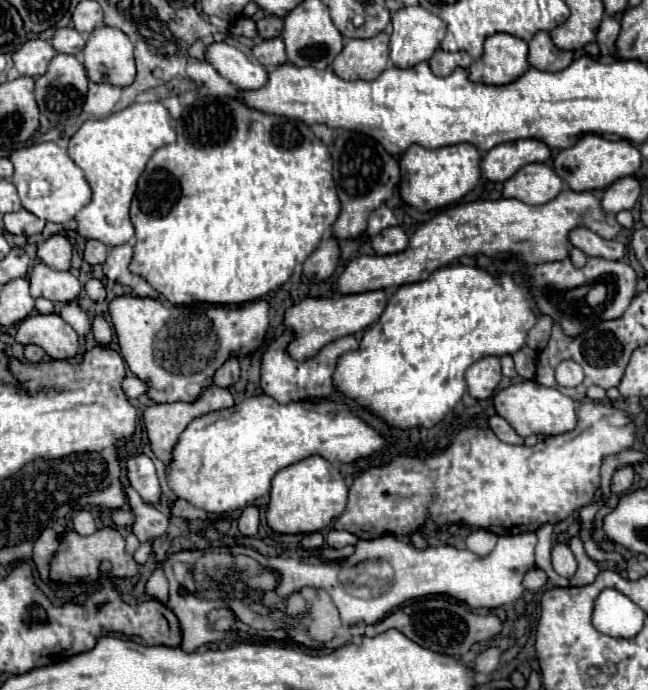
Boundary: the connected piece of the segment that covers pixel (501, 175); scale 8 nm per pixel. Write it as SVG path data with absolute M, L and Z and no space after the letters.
M536 138L506 142L484 154L484 176L492 182L504 182L522 166L532 162L546 162L550 148Z

